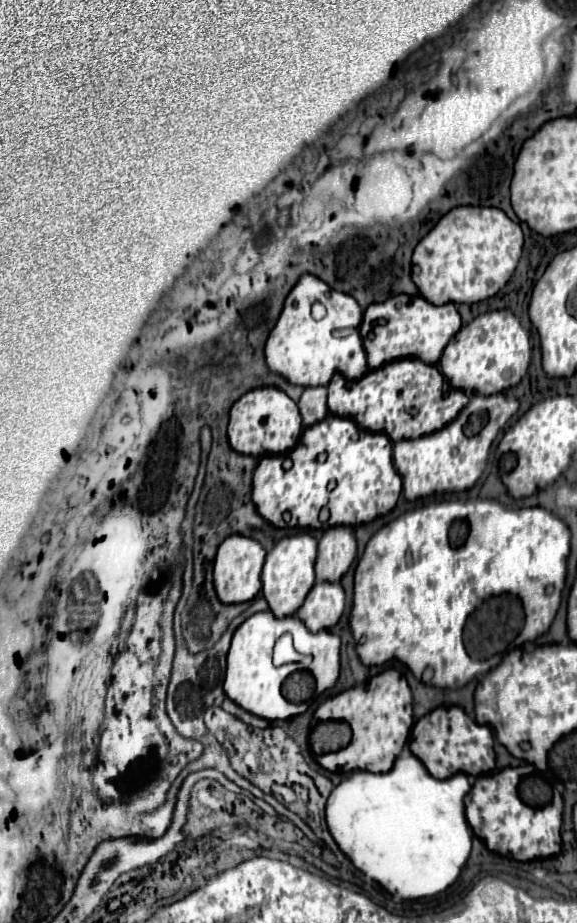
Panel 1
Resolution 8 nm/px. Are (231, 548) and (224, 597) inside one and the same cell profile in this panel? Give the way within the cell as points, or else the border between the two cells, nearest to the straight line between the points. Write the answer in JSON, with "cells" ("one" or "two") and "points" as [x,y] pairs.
{"cells":"one","points":[[220,591]]}

